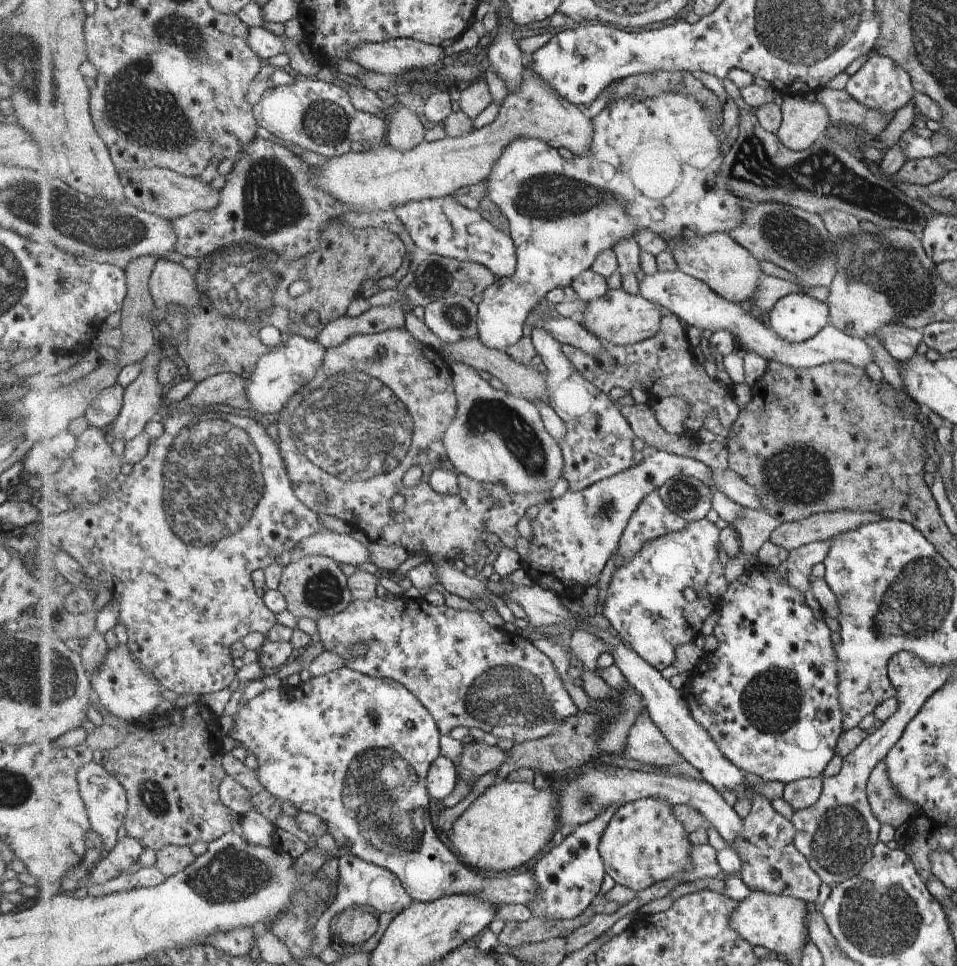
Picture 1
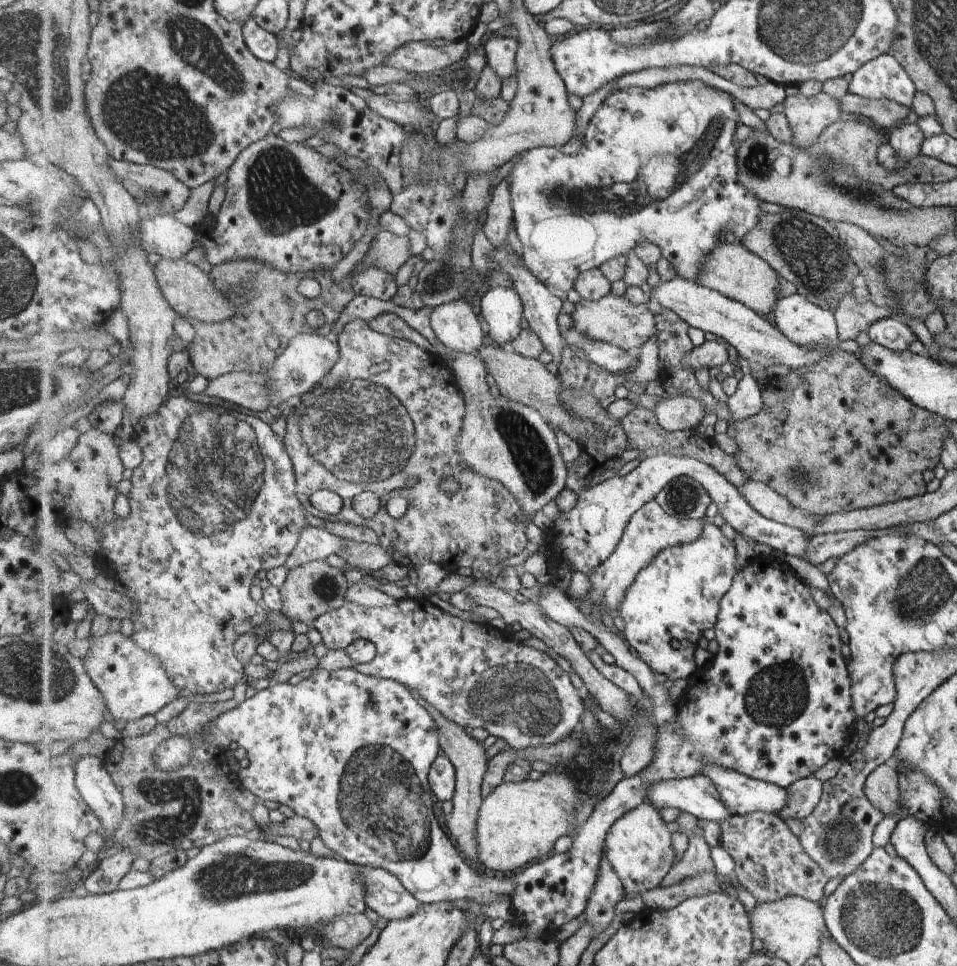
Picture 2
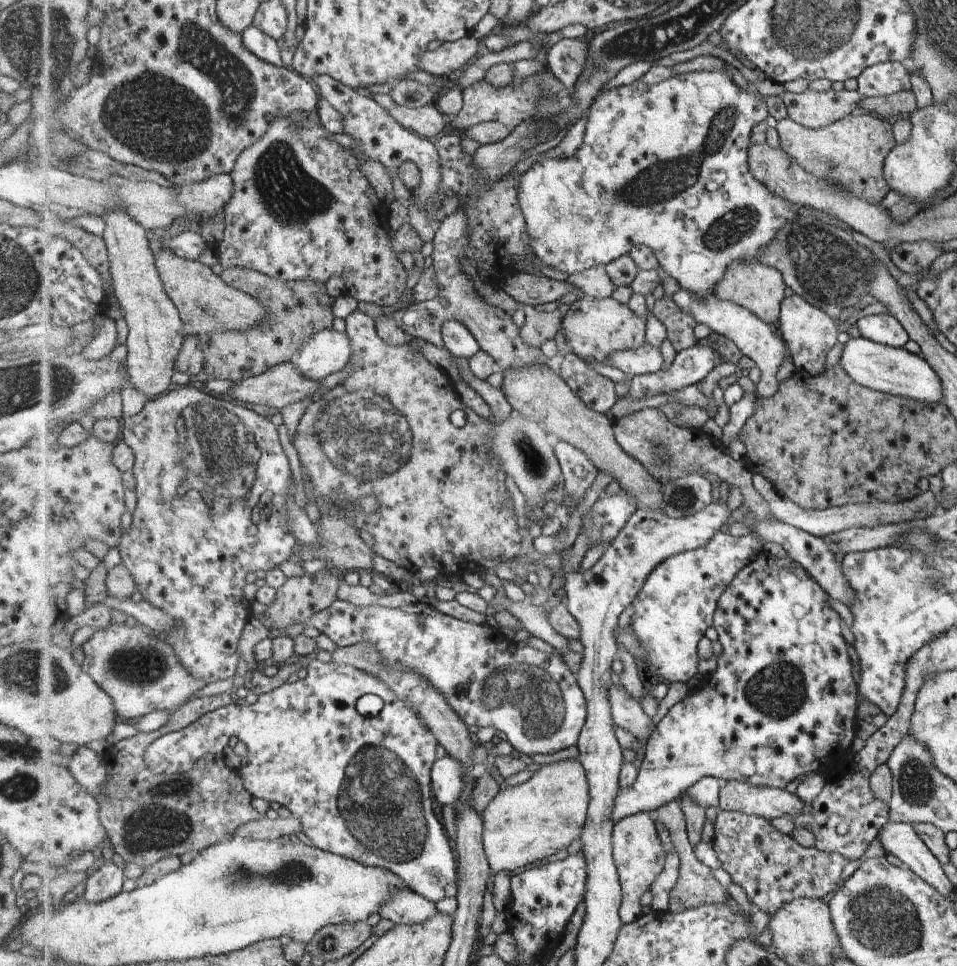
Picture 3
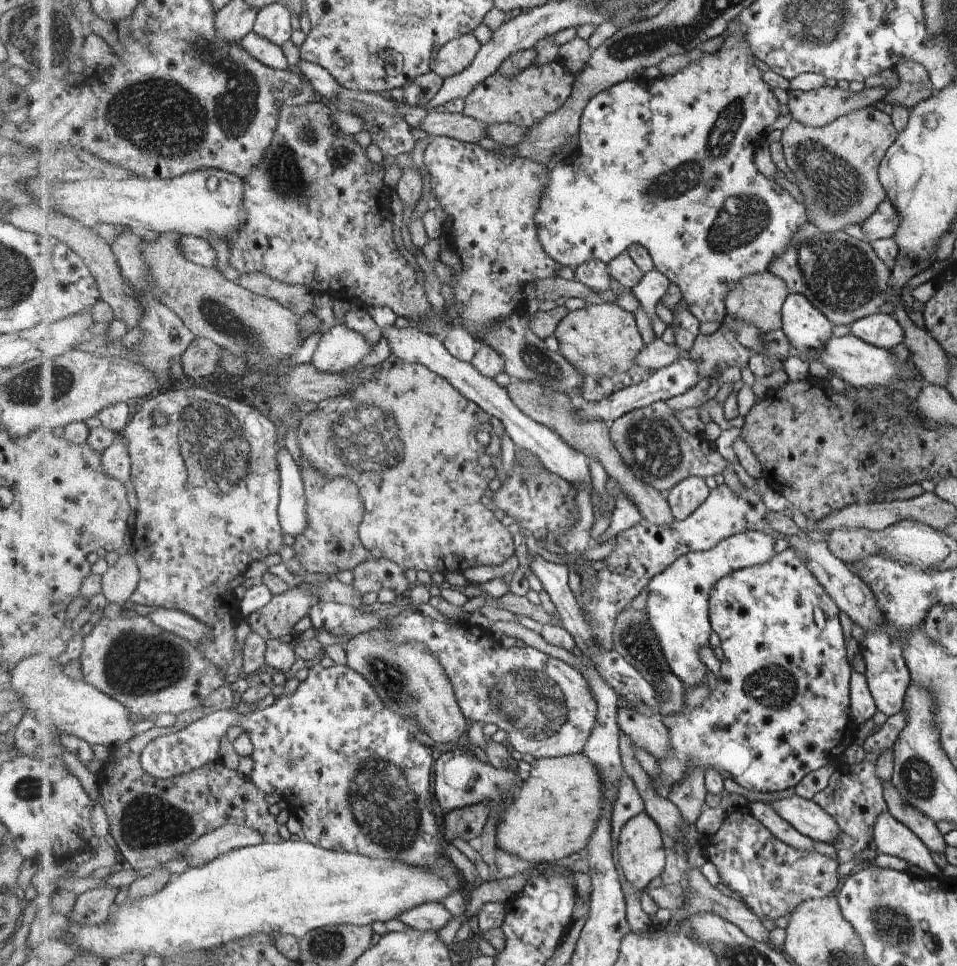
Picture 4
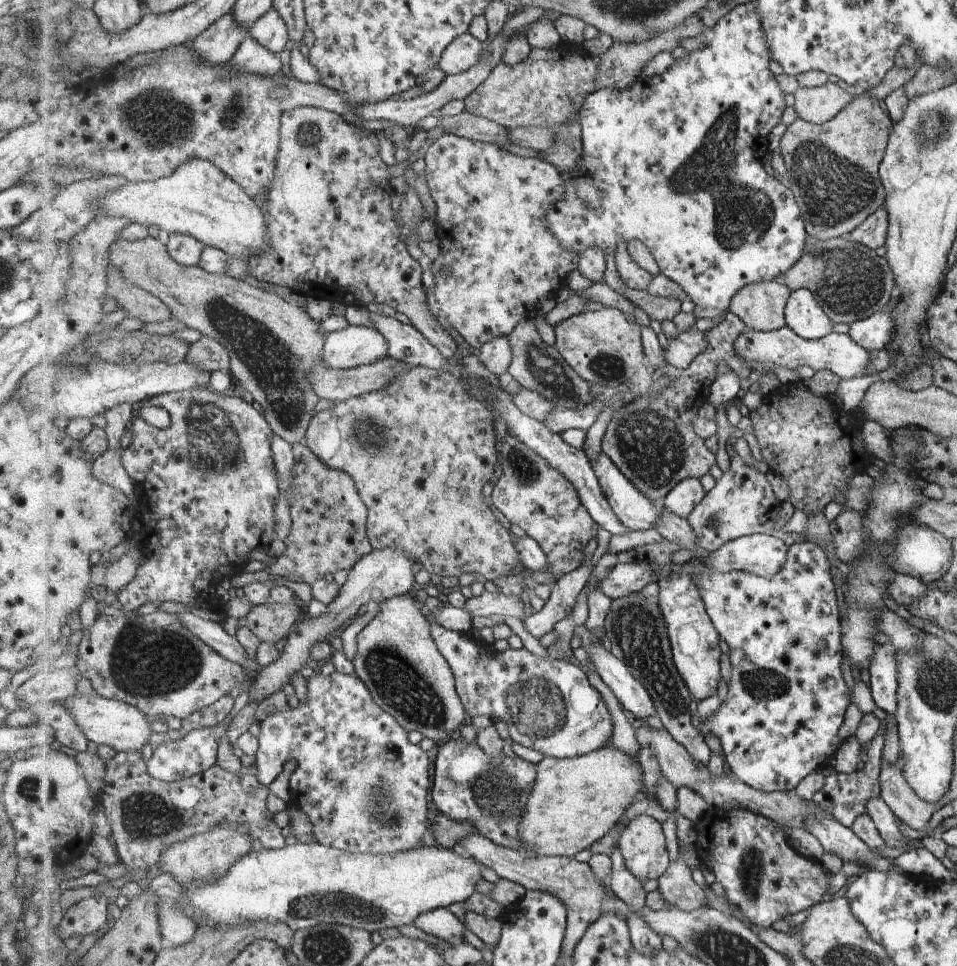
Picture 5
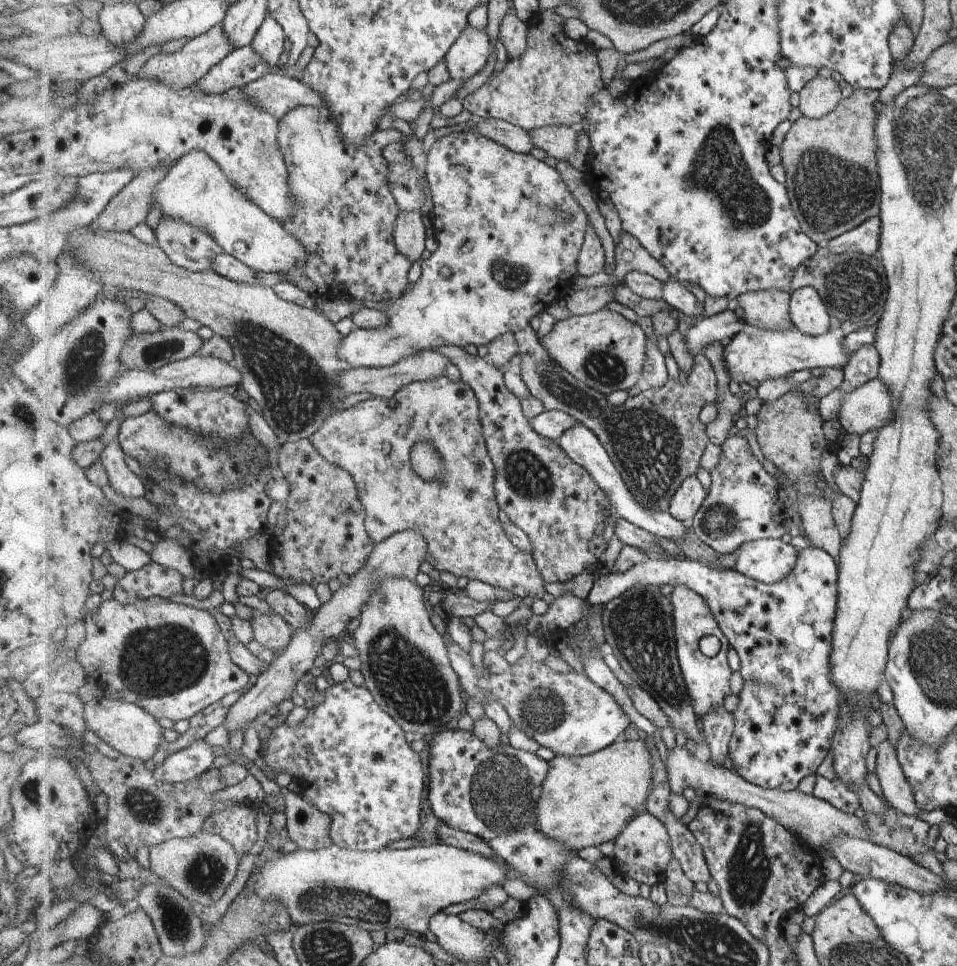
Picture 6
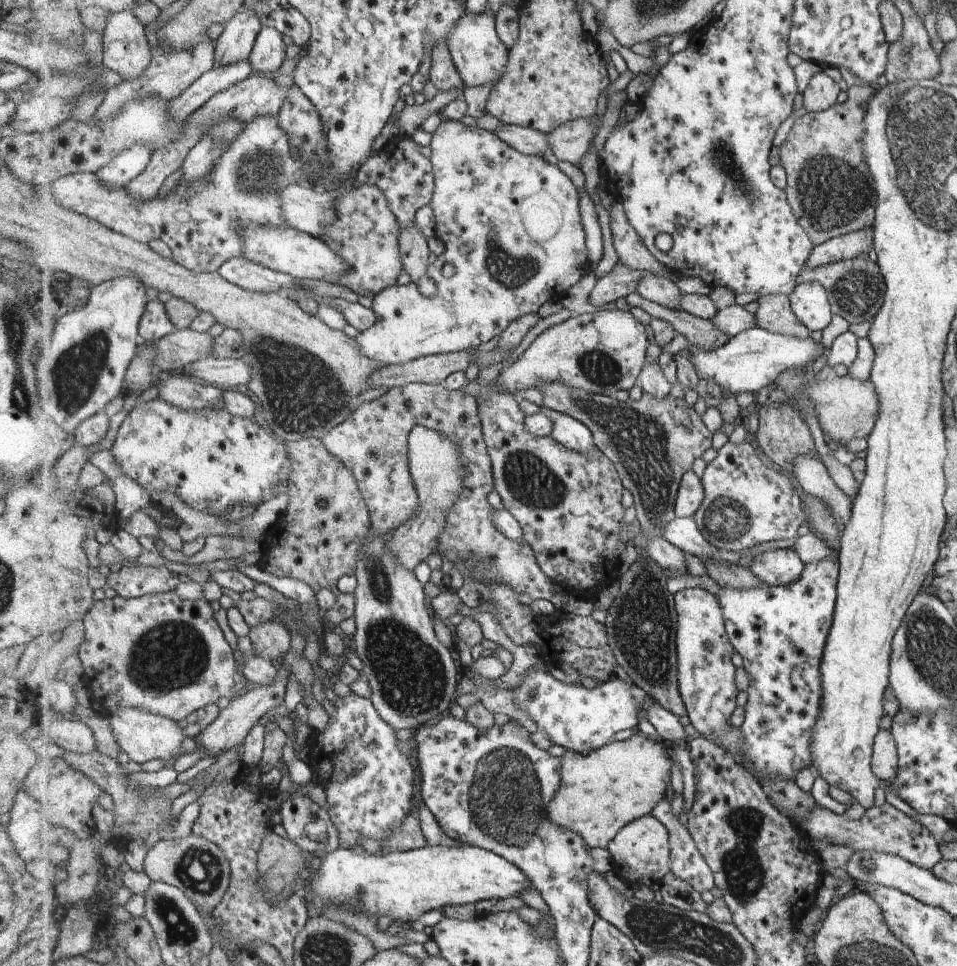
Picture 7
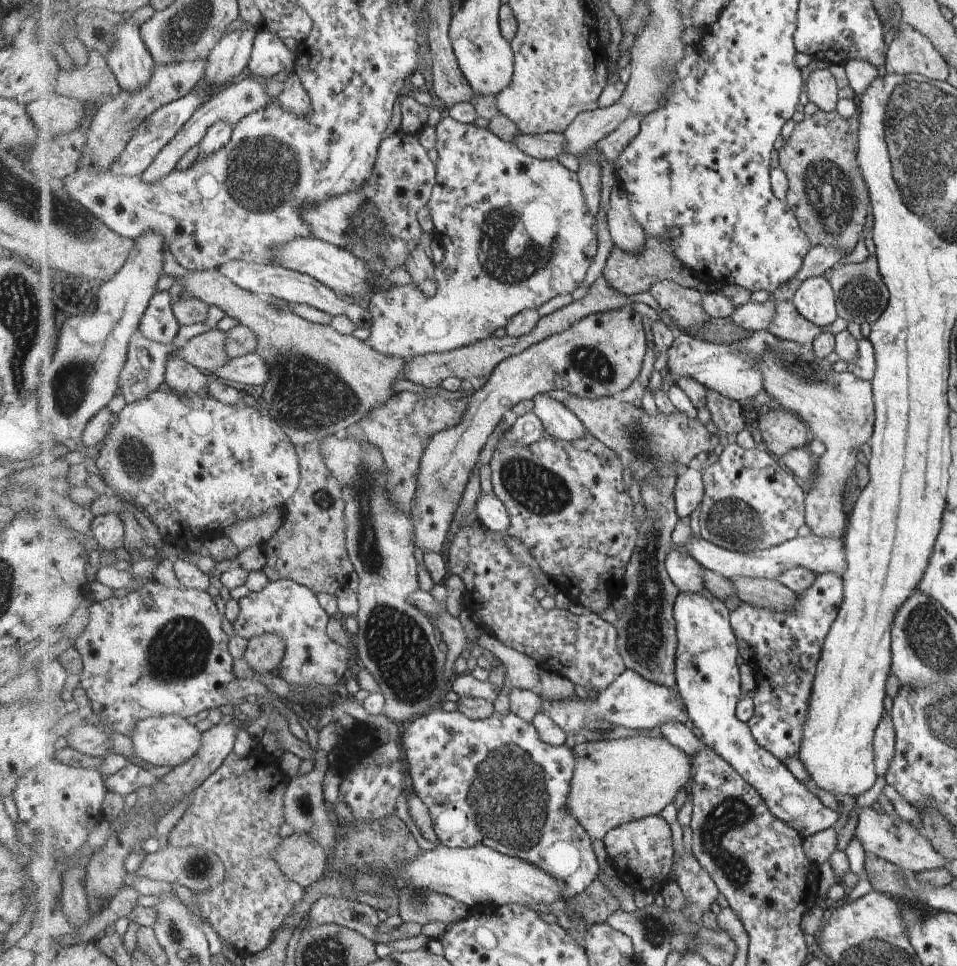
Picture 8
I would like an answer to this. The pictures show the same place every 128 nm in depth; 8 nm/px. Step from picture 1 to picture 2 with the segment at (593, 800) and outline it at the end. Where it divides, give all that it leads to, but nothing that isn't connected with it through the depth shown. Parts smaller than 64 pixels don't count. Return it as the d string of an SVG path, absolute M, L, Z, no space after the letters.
M703 774L655 783L650 786L648 795L657 809L675 807L697 819L715 821L719 826L731 815L721 798L720 789Z

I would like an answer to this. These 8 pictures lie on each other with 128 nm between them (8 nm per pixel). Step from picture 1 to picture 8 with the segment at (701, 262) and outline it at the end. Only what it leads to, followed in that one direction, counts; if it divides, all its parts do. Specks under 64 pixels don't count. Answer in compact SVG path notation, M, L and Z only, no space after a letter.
M776 301L776 317L770 331L781 340L790 339L799 344L813 344L819 337L827 334L827 328L821 328L818 324L807 320L796 307L794 301Z

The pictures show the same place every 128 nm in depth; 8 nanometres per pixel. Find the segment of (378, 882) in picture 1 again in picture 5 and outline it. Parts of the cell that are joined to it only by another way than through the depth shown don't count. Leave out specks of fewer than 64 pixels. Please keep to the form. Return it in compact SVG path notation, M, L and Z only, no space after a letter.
M441 907L434 911L423 913L415 921L415 926L437 938L442 938L455 946L465 941L466 925L461 922L448 907Z

